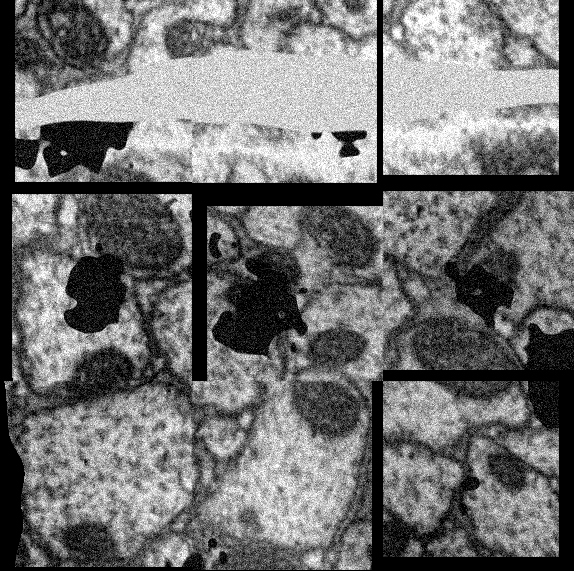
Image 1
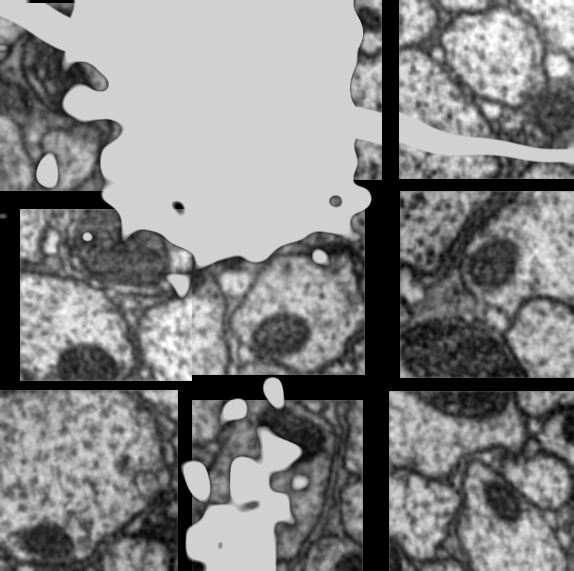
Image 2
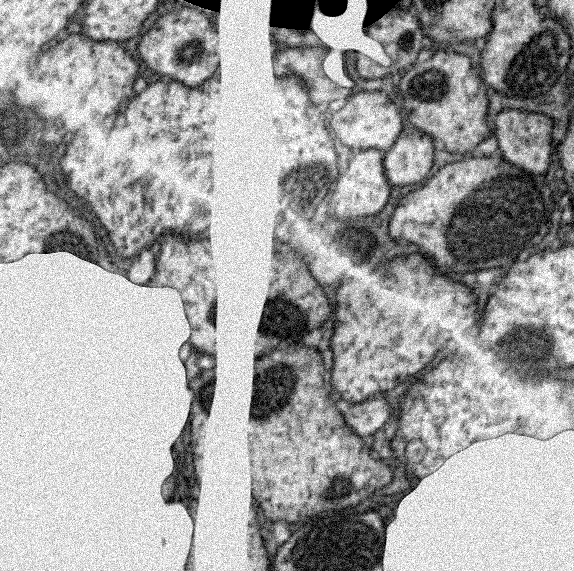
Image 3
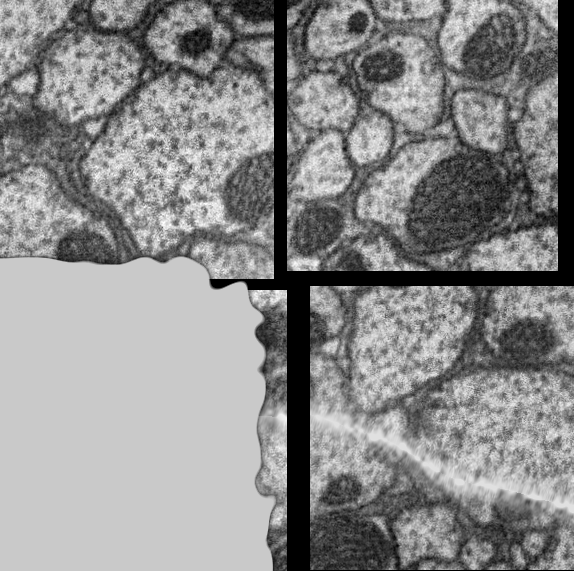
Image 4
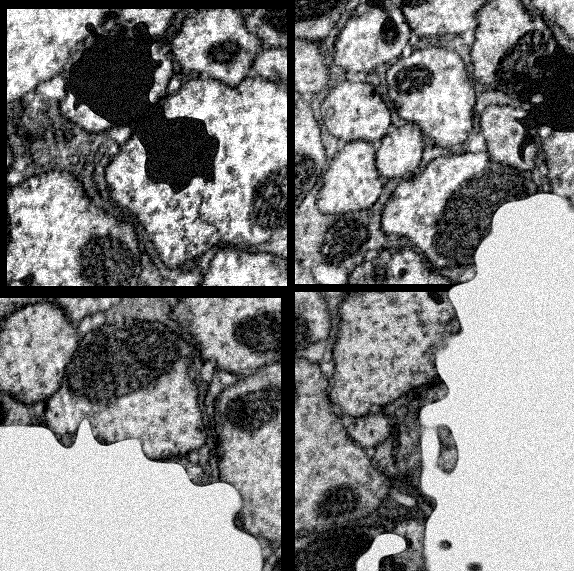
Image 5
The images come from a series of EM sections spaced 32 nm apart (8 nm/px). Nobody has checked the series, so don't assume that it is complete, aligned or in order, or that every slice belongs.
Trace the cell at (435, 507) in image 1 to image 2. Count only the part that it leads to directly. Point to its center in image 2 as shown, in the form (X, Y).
(415, 511)

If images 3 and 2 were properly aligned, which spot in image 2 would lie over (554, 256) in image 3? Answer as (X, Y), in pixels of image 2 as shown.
(64, 284)

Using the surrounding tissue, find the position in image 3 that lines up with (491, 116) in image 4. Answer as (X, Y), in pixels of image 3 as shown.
(533, 136)

